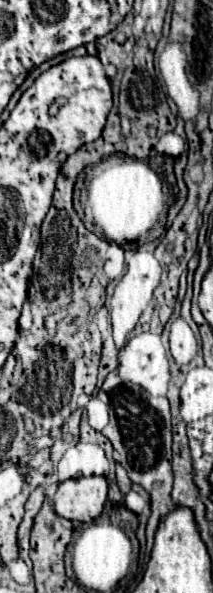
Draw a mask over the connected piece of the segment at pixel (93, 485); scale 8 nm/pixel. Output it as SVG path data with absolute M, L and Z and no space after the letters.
M76 477L66 479L54 493L54 511L70 521L94 521L106 503L108 483L104 477Z

